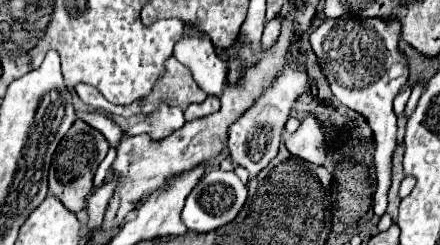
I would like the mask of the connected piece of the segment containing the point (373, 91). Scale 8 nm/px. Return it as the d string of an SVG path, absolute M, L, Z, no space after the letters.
M352 18L342 26L340 20L324 20L312 34L310 44L318 62L332 86L332 94L350 110L362 114L374 134L374 166L376 166L376 192L372 210L376 216L386 212L386 194L392 184L392 154L396 150L396 114L392 100L408 80L406 56L398 52L400 22L380 18Z

